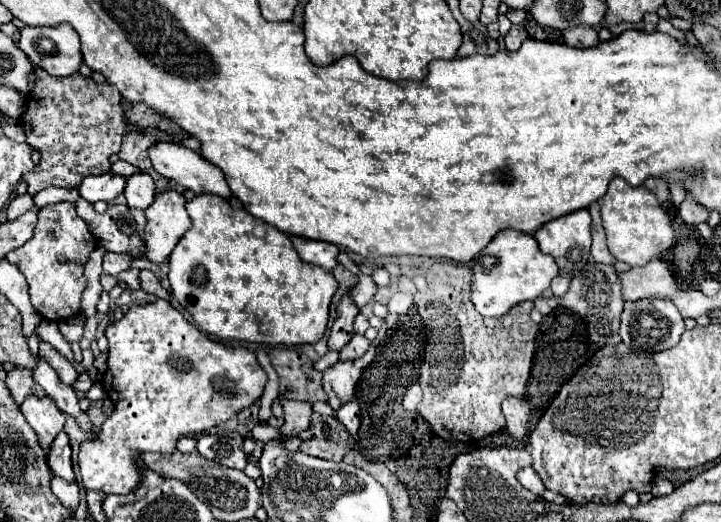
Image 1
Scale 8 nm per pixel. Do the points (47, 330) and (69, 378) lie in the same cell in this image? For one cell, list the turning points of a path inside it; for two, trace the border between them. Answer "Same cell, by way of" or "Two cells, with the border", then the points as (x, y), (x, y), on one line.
Two cells, with the border (40, 341), (50, 343), (52, 347), (55, 347), (57, 351), (75, 366), (78, 374)

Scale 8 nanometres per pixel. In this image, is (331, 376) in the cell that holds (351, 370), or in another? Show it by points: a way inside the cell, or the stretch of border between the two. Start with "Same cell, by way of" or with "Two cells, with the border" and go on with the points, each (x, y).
Same cell, by way of (341, 373)

